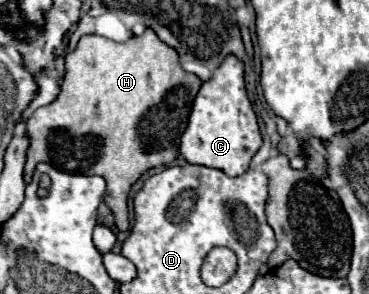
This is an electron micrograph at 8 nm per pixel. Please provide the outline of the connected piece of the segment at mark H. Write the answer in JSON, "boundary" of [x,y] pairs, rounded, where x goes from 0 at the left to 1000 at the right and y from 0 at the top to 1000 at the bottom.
{"boundary":[[[396,99],[379,126],[352,126],[341,146],[309,146],[266,119],[222,126],[206,167],[179,187],[179,255],[157,330],[136,357],[98,371],[70,412],[81,500],[70,520],[65,622],[87,616],[92,568],[114,548],[179,588],[271,595],[287,616],[282,690],[304,718],[314,772],[347,786],[347,650],[390,582],[461,561],[477,541],[488,452],[499,452],[520,330],[531,330],[542,289],[547,276],[531,255],[488,235],[482,180],[444,153],[412,99]]]}

